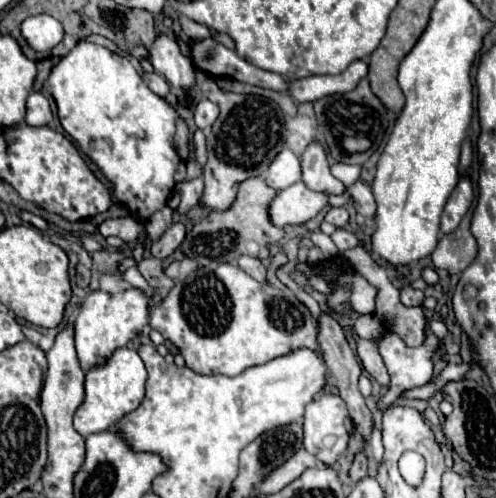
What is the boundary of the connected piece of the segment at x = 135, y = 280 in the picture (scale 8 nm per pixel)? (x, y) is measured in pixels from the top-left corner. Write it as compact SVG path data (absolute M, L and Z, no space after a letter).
M133 266L133 268L129 268L129 270L125 272L125 280L127 280L131 286L139 288L139 290L145 290L145 292L149 292L149 290L151 290L151 288L149 288L149 284L145 282L145 278L139 274L137 266Z

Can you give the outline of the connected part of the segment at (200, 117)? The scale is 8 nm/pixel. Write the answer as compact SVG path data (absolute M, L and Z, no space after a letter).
M203 98L203 100L197 104L197 108L195 108L195 124L197 124L197 128L201 128L201 130L211 128L211 124L217 120L217 116L219 116L219 106L213 104L213 102L207 100L207 98Z

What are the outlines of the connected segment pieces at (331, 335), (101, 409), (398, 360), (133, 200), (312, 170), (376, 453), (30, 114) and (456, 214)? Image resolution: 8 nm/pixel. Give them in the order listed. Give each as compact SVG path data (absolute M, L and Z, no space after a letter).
M321 314L321 320L319 320L319 346L321 346L321 352L323 352L323 360L327 364L327 370L335 378L335 384L339 386L339 392L341 392L339 396L347 404L347 410L349 410L351 420L367 420L369 422L367 424L367 430L363 432L363 436L367 438L369 432L371 432L371 426L373 426L373 422L371 422L373 418L371 418L369 408L365 406L365 398L361 396L361 392L357 388L357 378L361 374L361 368L359 368L359 364L357 364L357 360L355 360L355 356L353 356L347 340L345 340L345 334L343 334L339 322L333 316L329 316L329 314Z
M117 348L105 360L105 364L87 370L85 400L75 412L75 430L83 438L95 432L109 430L115 422L119 422L125 414L133 412L141 404L145 396L145 380L147 380L147 372L139 354L133 348Z
M425 328L425 342L419 348L407 348L401 338L387 332L379 340L379 352L391 376L391 394L401 394L407 388L425 384L433 376L433 356L439 350L439 338Z
M81 40L59 64L51 70L47 80L47 90L55 98L57 116L65 132L77 140L79 148L101 168L101 172L115 184L115 196L123 202L129 212L145 222L155 210L167 204L169 194L175 188L173 174L179 166L181 158L175 152L173 136L175 136L175 120L177 112L157 94L153 94L137 70L125 56L97 46L95 43Z
M311 142L305 148L301 156L301 168L303 168L303 182L309 188L315 188L319 192L329 192L329 194L341 194L345 190L343 184L329 172L327 152L321 144Z
M375 426L373 432L371 432L371 438L369 438L369 448L371 448L371 454L377 462L381 462L383 458L383 444L381 444L381 430Z
M31 92L29 100L27 100L27 118L25 122L29 126L47 126L51 122L53 114L51 114L51 106L47 102L47 98L41 92Z
M461 174L459 184L453 190L453 194L449 196L449 200L445 204L445 210L443 210L443 216L441 216L443 234L449 234L449 232L453 232L459 226L459 222L465 216L465 212L469 210L471 202L473 202L471 178L469 178L469 174Z

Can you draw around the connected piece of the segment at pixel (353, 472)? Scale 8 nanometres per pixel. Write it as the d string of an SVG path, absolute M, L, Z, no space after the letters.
M365 454L355 456L355 460L353 460L351 468L349 468L349 476L351 476L353 482L359 482L361 478L367 476L367 458L365 458Z

